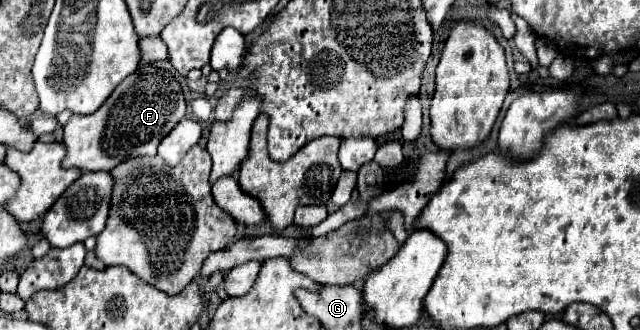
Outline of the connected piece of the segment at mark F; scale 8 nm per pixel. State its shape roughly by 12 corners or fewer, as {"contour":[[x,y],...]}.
{"contour":[[141,66],[71,116],[63,166],[155,156],[183,118],[175,76]]}

